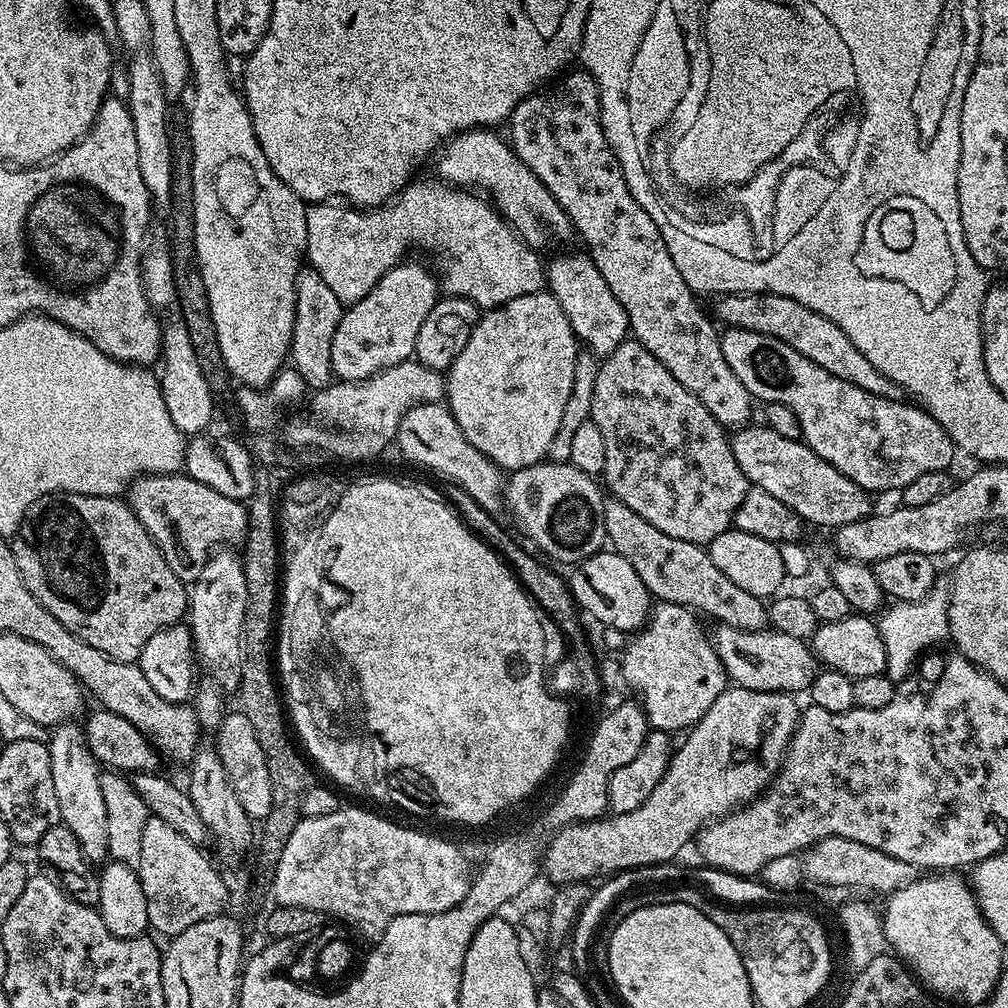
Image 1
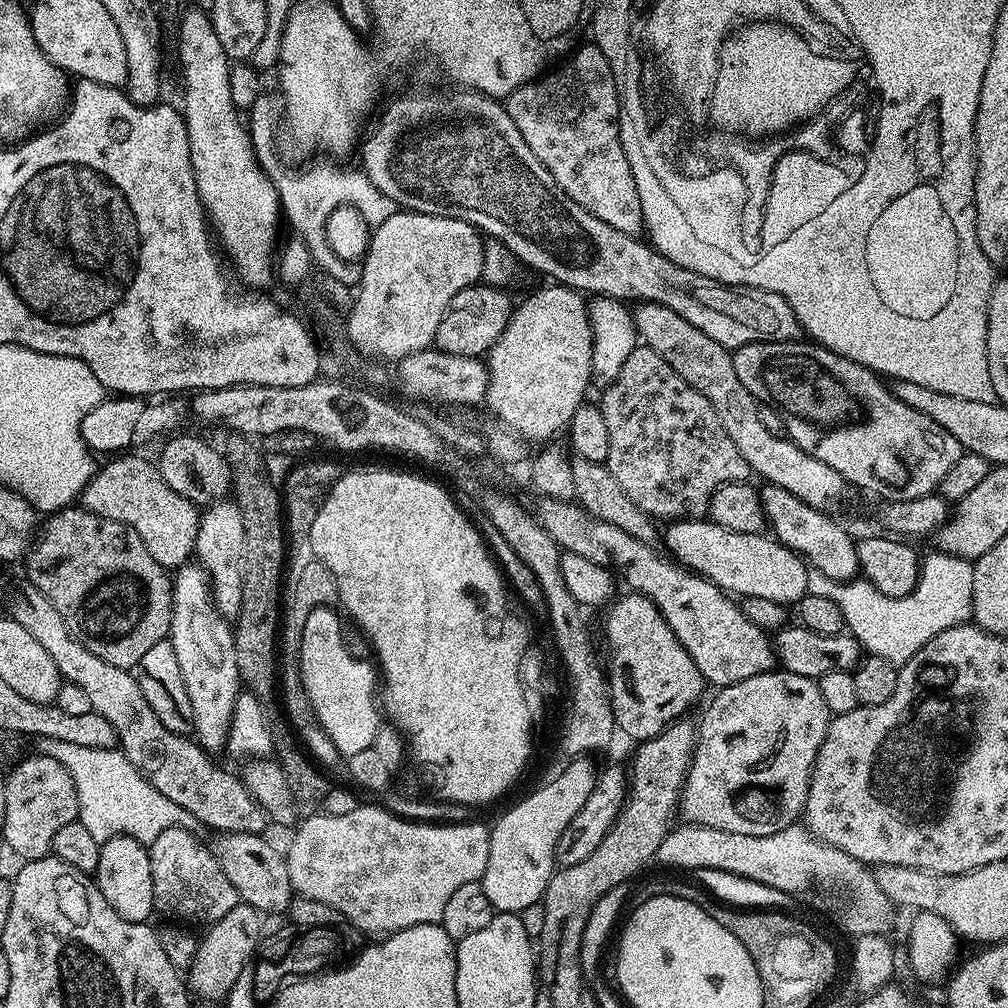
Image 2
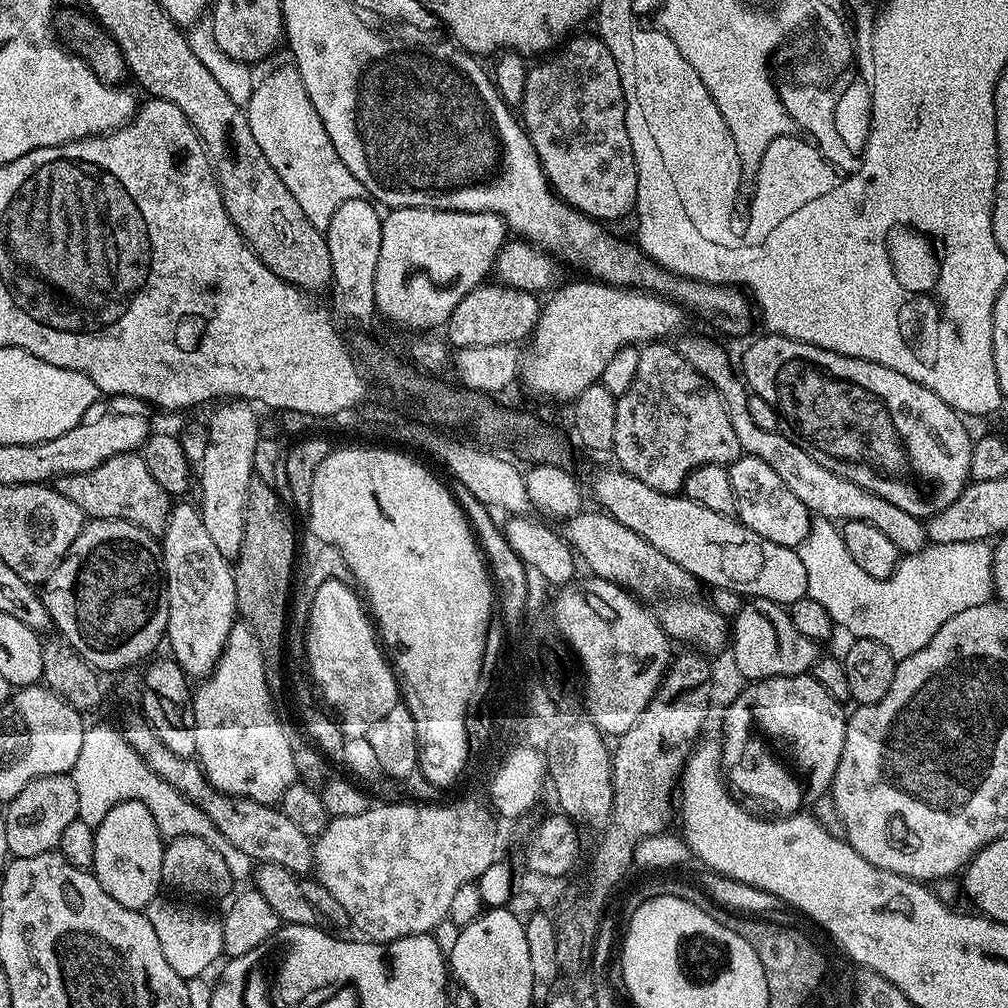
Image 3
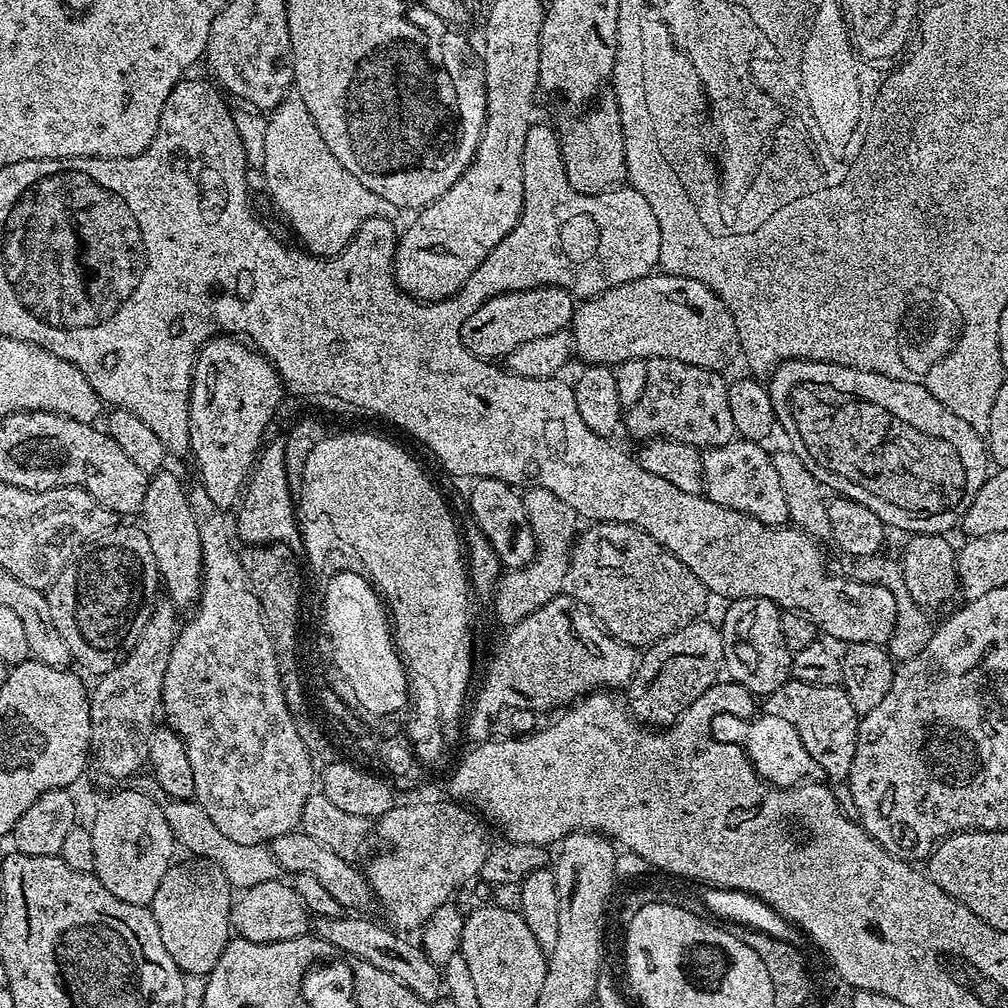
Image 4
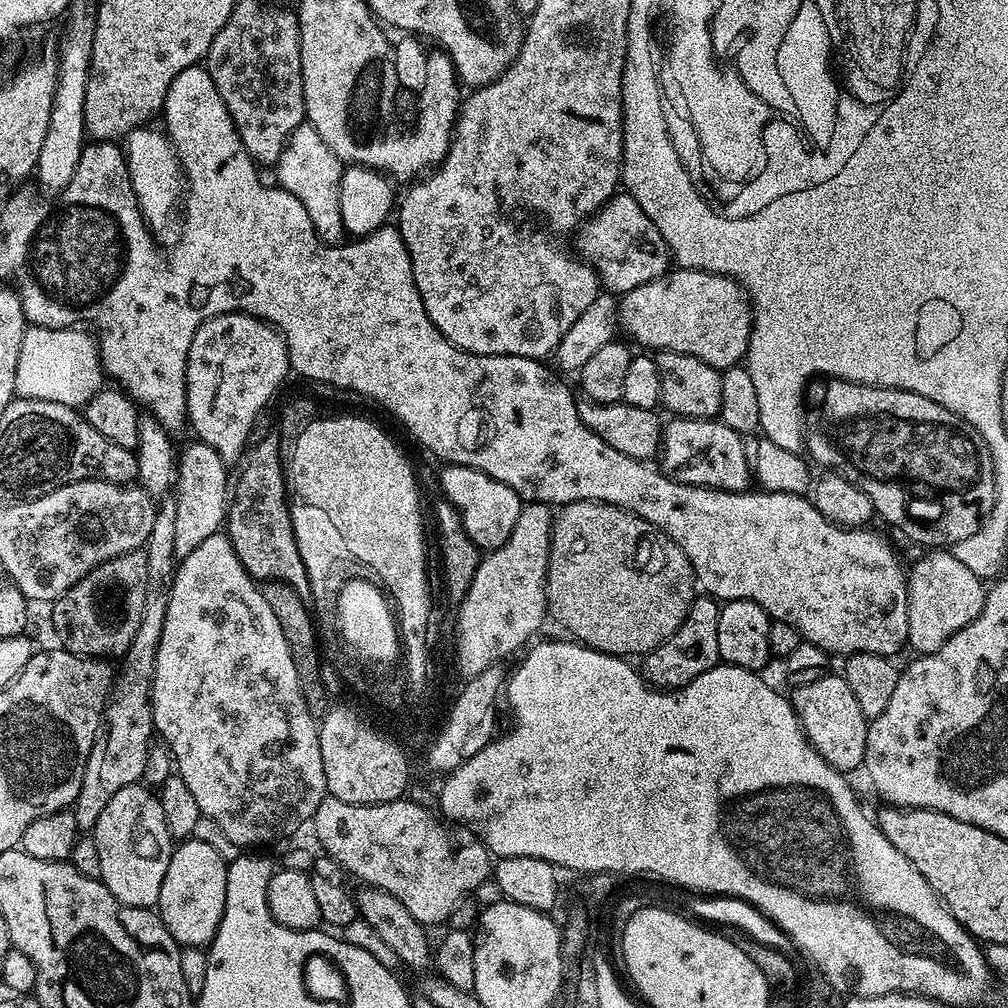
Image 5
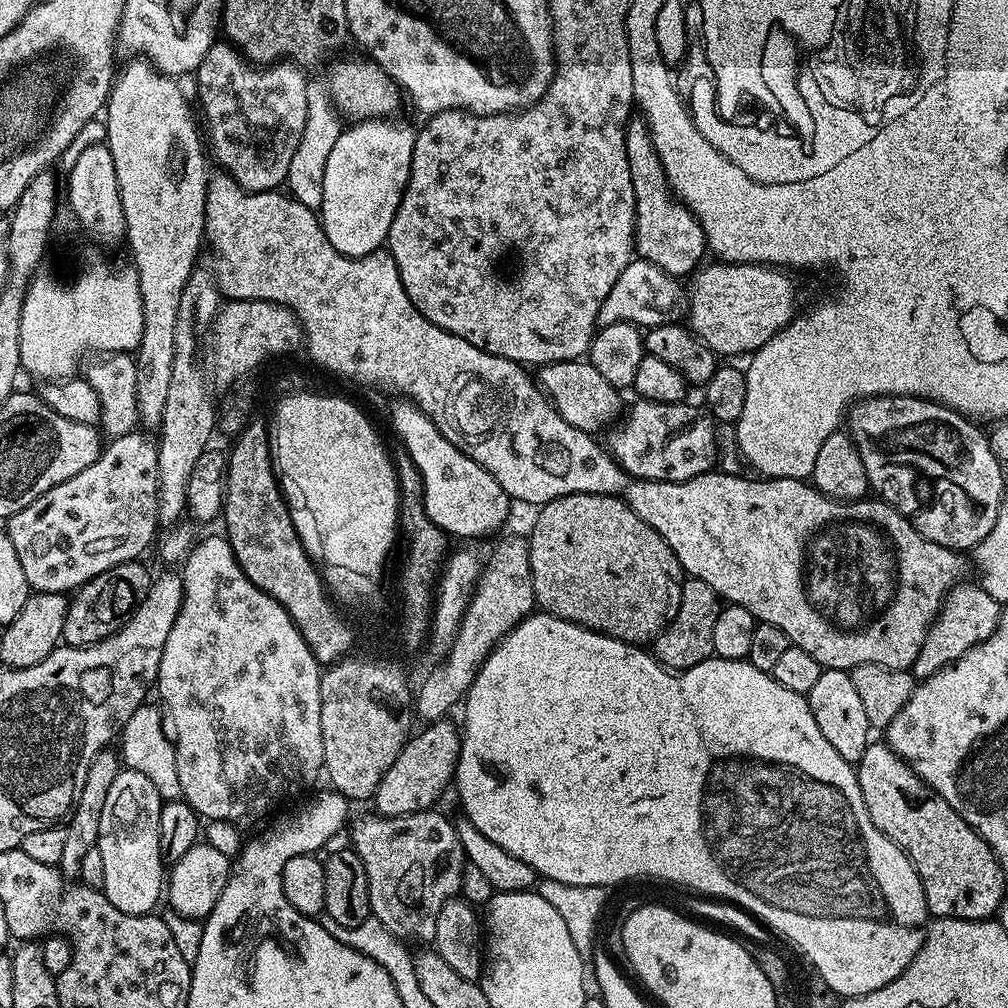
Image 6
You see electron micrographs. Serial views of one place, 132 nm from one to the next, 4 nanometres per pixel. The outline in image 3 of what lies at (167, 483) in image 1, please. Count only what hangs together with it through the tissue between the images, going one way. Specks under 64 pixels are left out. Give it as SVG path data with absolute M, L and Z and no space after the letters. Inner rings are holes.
M139 451L123 452L114 458L106 458L106 462L94 466L94 470L89 472L79 472L73 476L57 476L54 487L58 494L62 494L62 498L70 498L74 506L83 510L85 517L93 520L125 520L146 530L153 538L163 537L164 528L168 524L170 497L166 490L162 490L162 486L158 486L158 482L154 482Z

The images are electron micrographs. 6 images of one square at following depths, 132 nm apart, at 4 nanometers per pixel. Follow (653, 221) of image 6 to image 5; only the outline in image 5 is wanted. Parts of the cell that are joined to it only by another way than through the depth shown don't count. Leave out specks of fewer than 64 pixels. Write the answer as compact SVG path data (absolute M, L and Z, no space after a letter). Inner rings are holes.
M627 194L612 196L599 212L589 216L574 233L574 251L591 264L600 283L613 294L623 294L663 276L670 268L670 253L658 226L650 222L638 202Z

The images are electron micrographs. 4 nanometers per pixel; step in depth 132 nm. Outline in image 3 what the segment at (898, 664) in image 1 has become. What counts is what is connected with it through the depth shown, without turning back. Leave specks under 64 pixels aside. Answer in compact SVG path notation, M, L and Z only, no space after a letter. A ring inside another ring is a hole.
M816 518L813 519L810 526L810 534L806 534L806 538L800 543L796 553L798 558L802 558L802 566L806 570L806 595L814 598L814 602L819 602L824 607L826 614L830 614L833 625L837 629L845 628L850 634L849 637L882 642L882 646L886 646L886 650L890 650L892 657L899 662L910 658L910 654L918 654L918 650L922 650L922 646L926 646L926 642L930 642L930 638L934 638L934 634L938 634L942 630L942 626L952 623L954 614L962 614L962 610L970 610L970 606L982 606L993 599L992 549L993 545L983 540L978 542L950 542L949 544L929 543L920 552L907 553L901 559L900 565L894 570L894 574L890 574L884 580L879 580L878 578L870 578L870 574L866 574L866 570L861 570L854 563L854 558L850 558L849 552L846 551L846 542L840 537L840 528L833 521Z

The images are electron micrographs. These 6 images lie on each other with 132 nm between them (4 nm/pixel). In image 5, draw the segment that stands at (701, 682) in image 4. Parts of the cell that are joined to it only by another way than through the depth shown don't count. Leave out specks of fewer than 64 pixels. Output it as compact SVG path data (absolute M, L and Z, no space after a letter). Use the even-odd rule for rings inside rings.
M700 594L693 599L688 616L674 634L664 643L659 644L653 652L643 657L642 675L654 688L671 690L685 688L698 674L716 667L721 663L718 650L718 618L721 605L713 597Z

